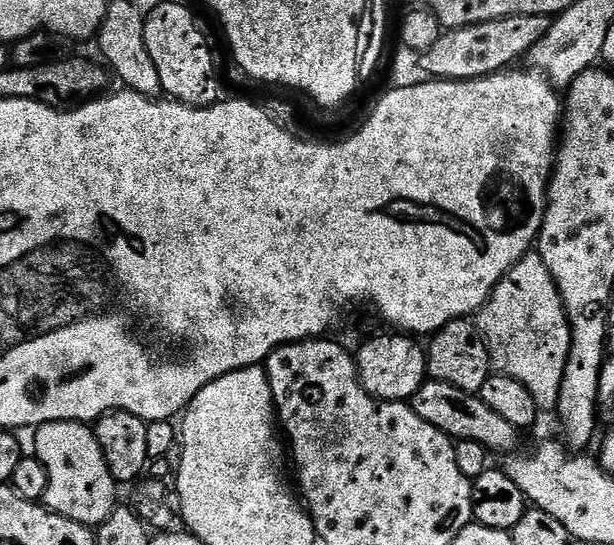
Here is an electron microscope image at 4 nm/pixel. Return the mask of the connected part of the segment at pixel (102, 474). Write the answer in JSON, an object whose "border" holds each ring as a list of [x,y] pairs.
{"border":[[[53,421],[37,426],[33,433],[33,456],[38,457],[48,471],[48,491],[44,498],[46,508],[87,527],[102,525],[119,504],[119,486],[108,471],[104,451],[100,451],[93,428],[80,421]]]}

